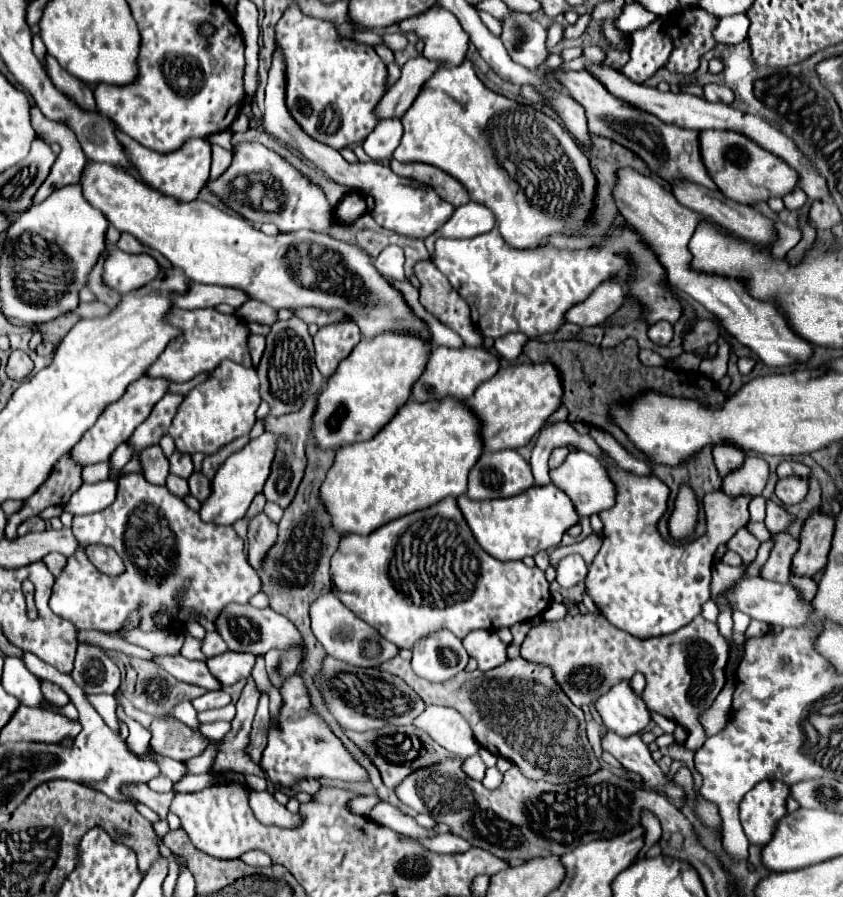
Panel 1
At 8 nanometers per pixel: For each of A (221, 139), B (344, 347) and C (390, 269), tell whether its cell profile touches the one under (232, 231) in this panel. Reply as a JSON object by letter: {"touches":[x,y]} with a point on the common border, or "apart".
{"A":"apart","B":{"touches":[356,325]},"C":{"touches":[376,267]}}

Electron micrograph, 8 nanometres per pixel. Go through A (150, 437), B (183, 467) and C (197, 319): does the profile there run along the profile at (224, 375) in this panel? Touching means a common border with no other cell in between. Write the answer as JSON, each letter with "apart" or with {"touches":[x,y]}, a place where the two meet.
{"A":{"touches":[174,415]},"B":{"touches":[183,451]},"C":{"touches":[232,361]}}

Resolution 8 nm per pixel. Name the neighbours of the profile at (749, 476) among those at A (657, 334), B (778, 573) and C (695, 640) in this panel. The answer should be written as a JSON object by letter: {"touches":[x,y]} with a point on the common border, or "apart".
{"A":"apart","B":"apart","C":"apart"}

